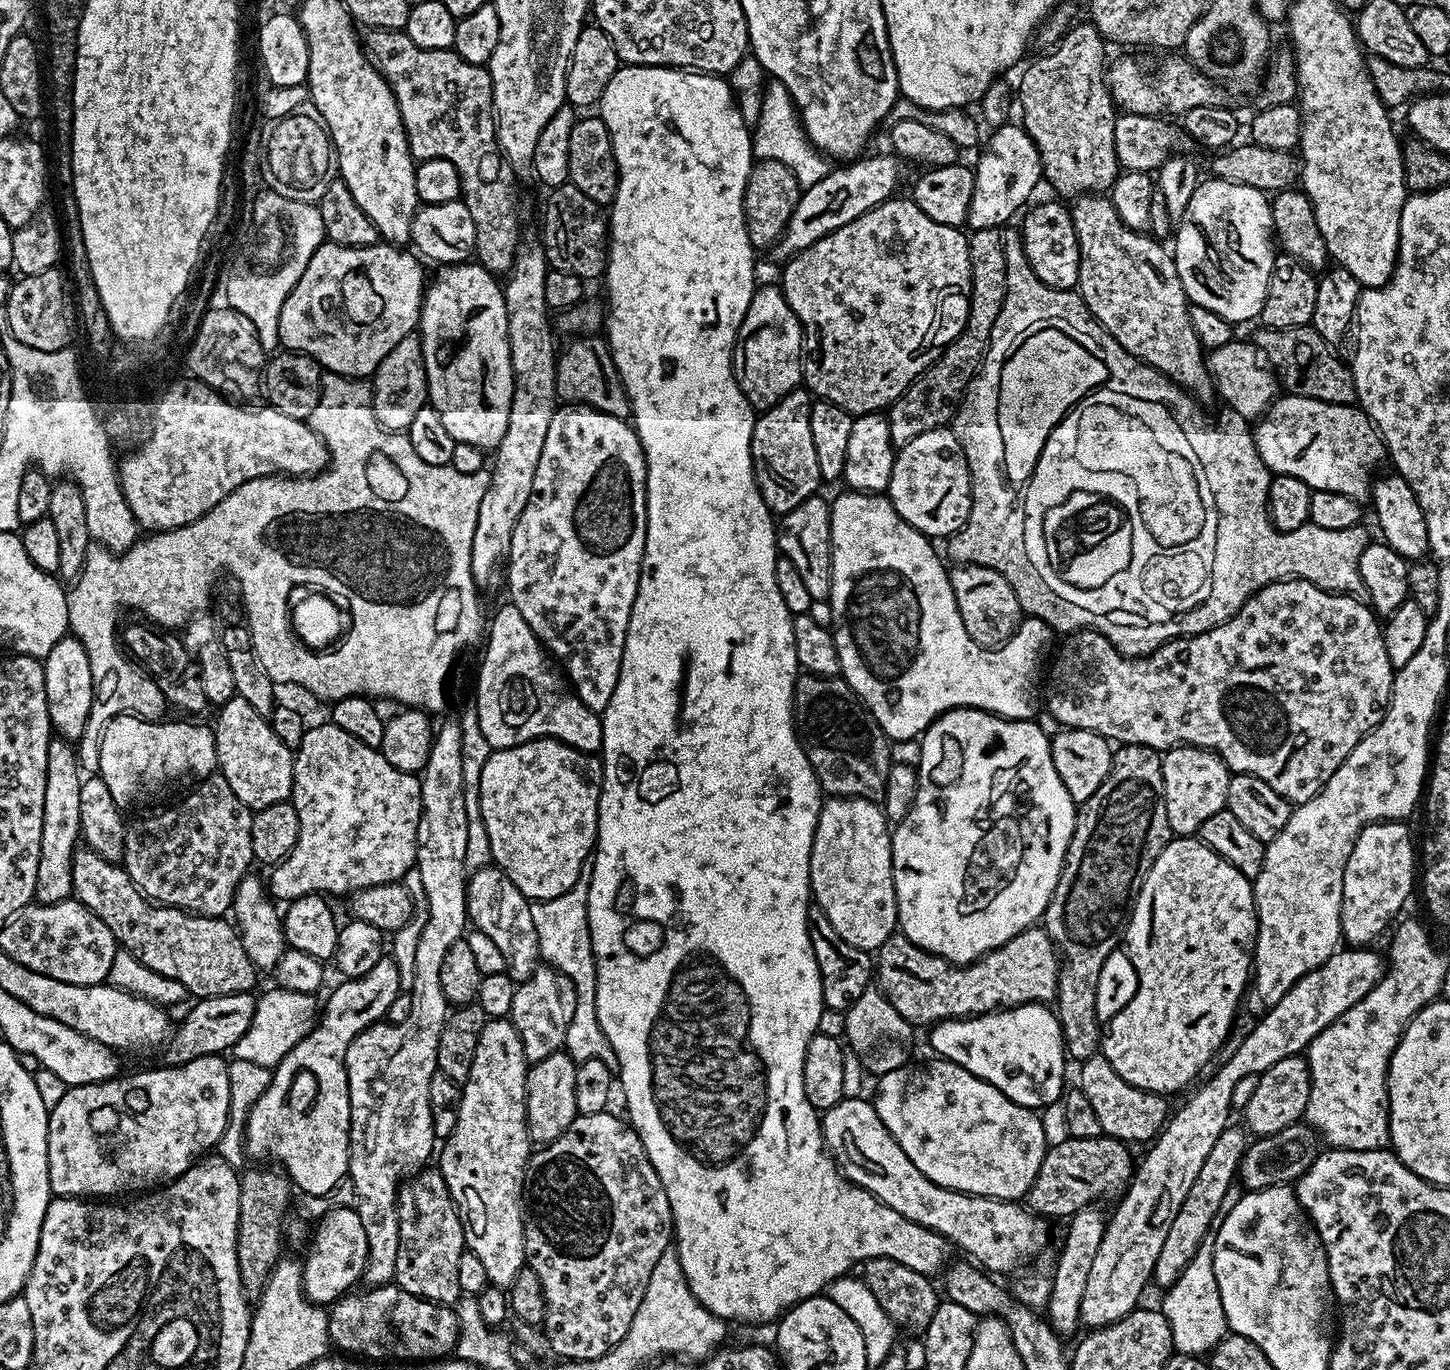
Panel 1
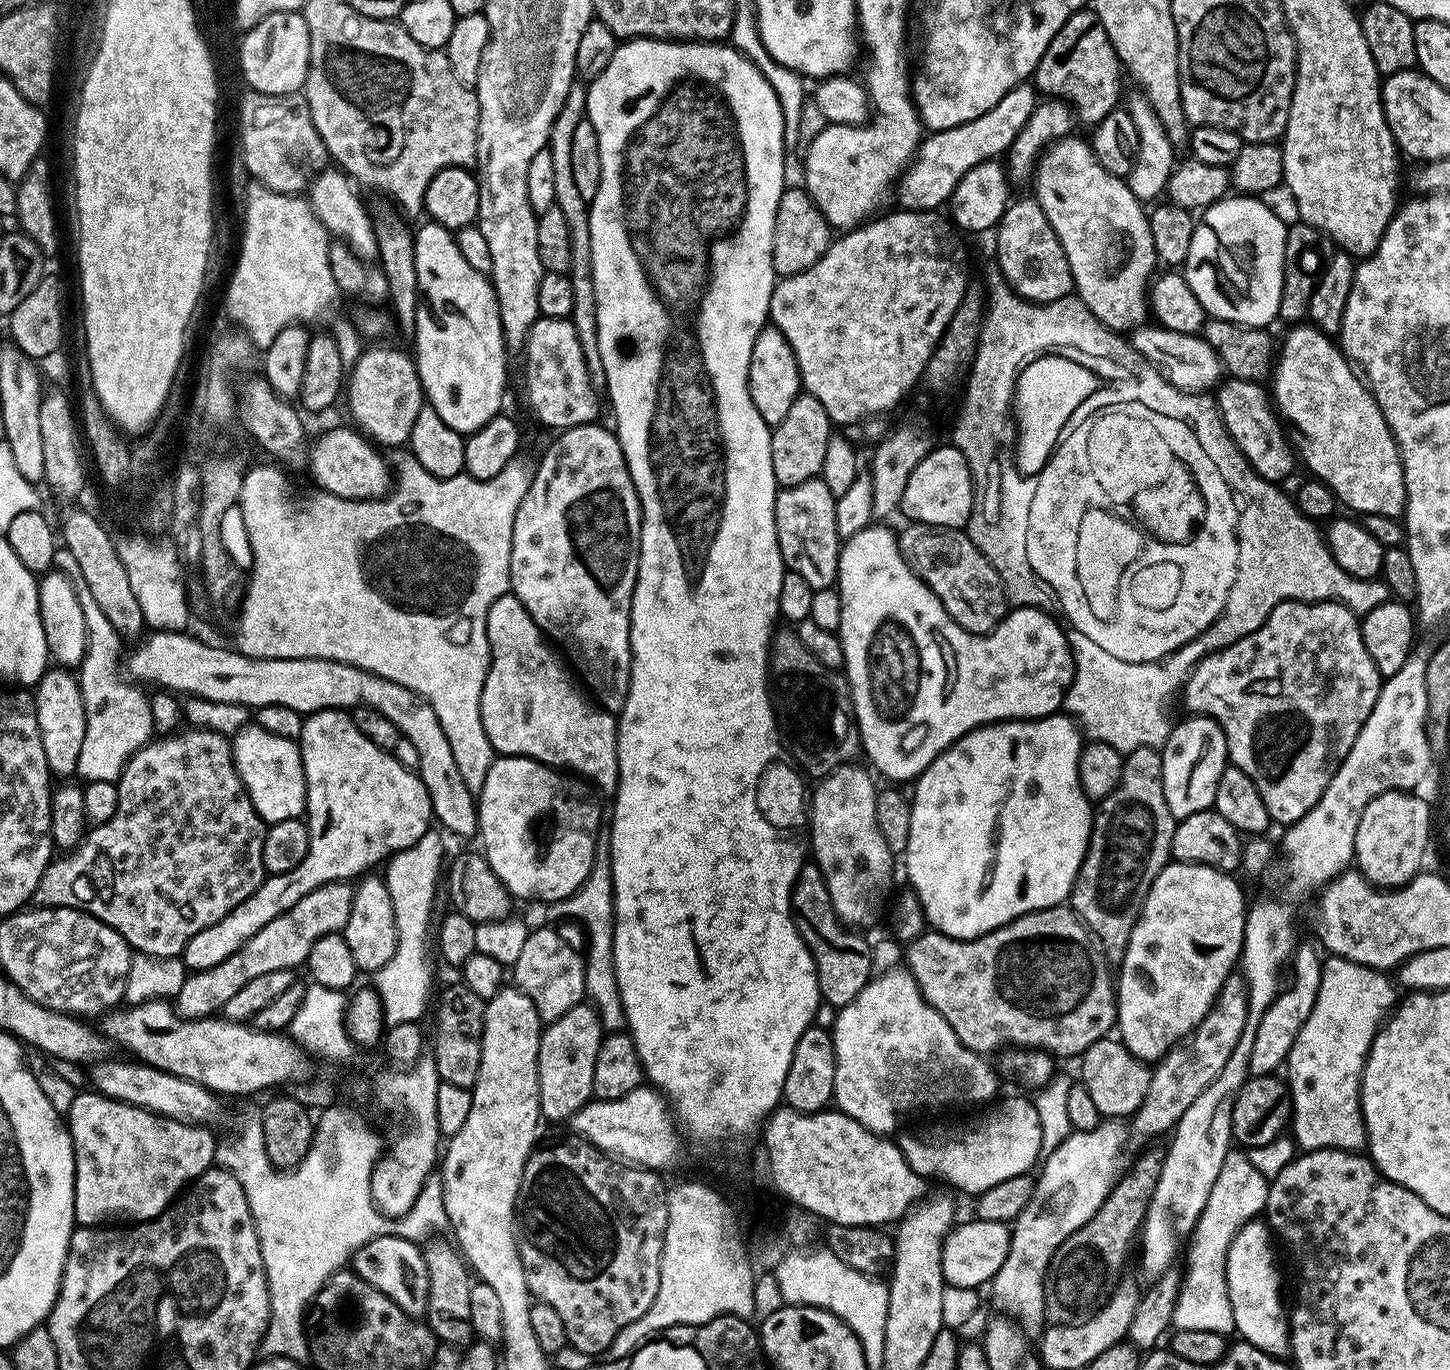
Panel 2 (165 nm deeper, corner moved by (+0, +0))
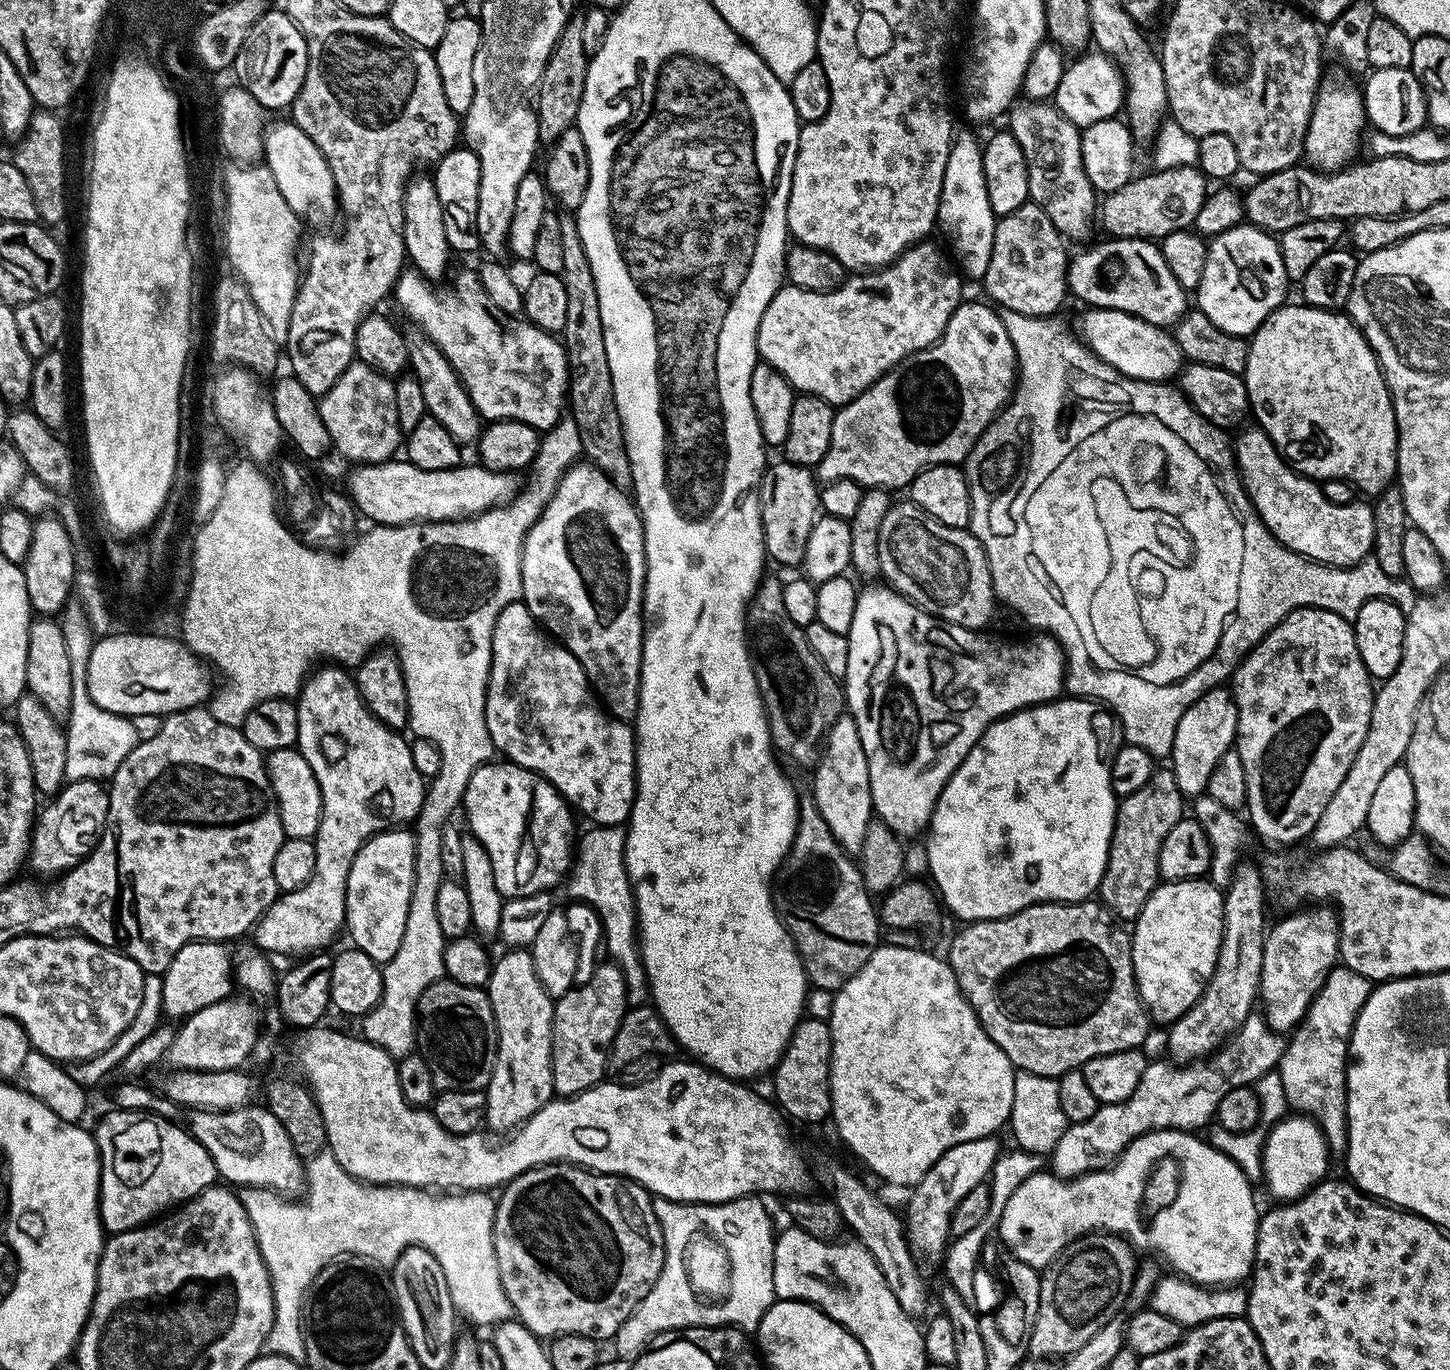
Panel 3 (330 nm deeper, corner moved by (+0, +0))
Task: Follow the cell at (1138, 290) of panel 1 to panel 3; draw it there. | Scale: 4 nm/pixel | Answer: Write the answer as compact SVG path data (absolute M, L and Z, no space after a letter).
M1020 102L1007 113L1007 131L1022 146L1022 154L1026 158L1028 171L1028 194L1031 203L1037 204L1054 222L1061 236L1072 240L1084 240L1094 228L1094 217L1098 212L1098 193L1092 187L1090 178L1086 178L1082 166L1082 142L1080 141L1081 129L1077 128L1070 118L1066 118L1056 109L1052 102Z

